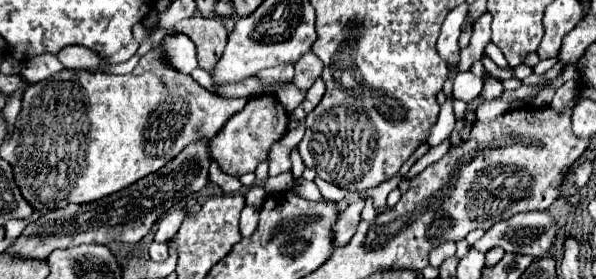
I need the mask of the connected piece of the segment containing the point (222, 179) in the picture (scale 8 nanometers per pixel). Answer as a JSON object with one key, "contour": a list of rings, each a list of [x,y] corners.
{"contour":[[[216,162],[210,164],[209,179],[221,187],[224,193],[236,193],[242,187],[238,178],[222,172]]]}

